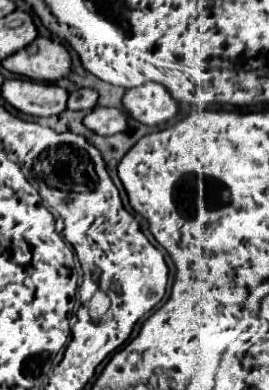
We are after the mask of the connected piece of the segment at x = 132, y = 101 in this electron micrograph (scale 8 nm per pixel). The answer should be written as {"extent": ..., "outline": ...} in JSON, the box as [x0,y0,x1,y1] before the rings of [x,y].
{"extent":[123,82,177,126],"outline":[[[155,82],[129,88],[123,96],[123,104],[133,120],[147,126],[163,124],[177,114],[177,102],[161,84]]]}

